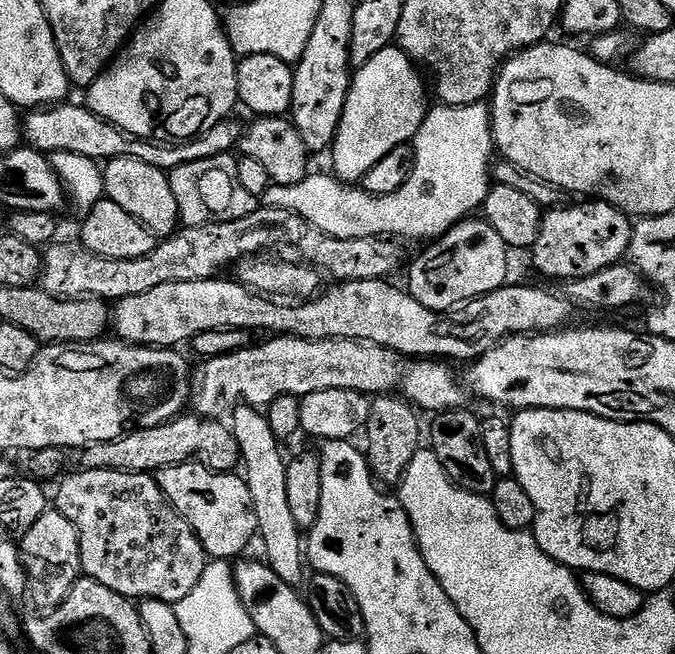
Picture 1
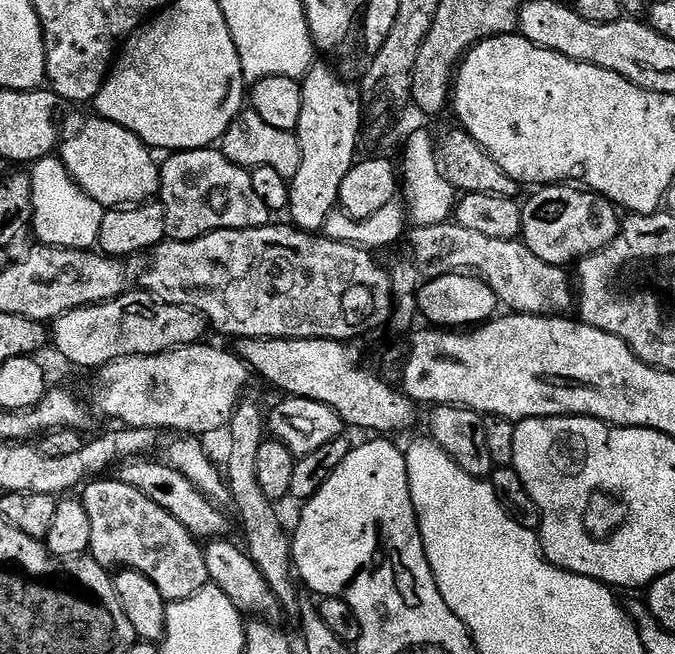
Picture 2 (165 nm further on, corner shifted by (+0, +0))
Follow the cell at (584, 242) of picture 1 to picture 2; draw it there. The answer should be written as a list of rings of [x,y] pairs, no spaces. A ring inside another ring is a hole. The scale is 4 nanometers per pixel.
[[[564,182],[540,186],[533,192],[536,193],[528,201],[523,201],[520,209],[520,231],[524,245],[530,250],[534,250],[534,254],[538,258],[542,258],[542,262],[568,266],[571,260],[579,261],[581,258],[587,258],[607,249],[621,231],[621,217],[616,217],[617,205],[598,192],[581,190],[579,187],[569,186]]]

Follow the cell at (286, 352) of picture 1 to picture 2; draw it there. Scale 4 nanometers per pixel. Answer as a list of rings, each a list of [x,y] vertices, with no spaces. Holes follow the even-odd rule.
[[[204,343],[168,348],[156,356],[123,356],[105,364],[99,369],[100,385],[96,388],[101,410],[130,428],[177,428],[180,434],[201,434],[210,431],[215,424],[223,425],[242,399],[240,391],[248,384],[250,369],[235,351],[227,352]]]

